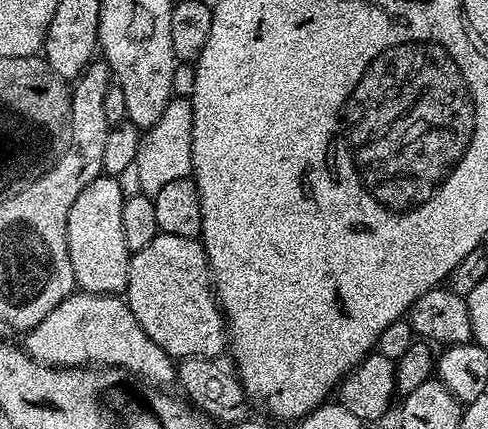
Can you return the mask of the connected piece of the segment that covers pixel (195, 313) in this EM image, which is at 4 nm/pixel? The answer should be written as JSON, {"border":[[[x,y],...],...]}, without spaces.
{"border":[[[158,233],[151,245],[143,245],[143,249],[132,252],[129,256],[129,283],[125,286],[123,298],[131,313],[135,313],[135,321],[143,325],[143,333],[147,333],[147,337],[151,337],[151,341],[155,341],[155,345],[159,345],[159,349],[166,351],[174,360],[187,357],[217,359],[220,351],[226,350],[225,316],[219,310],[209,258],[197,239]]]}

